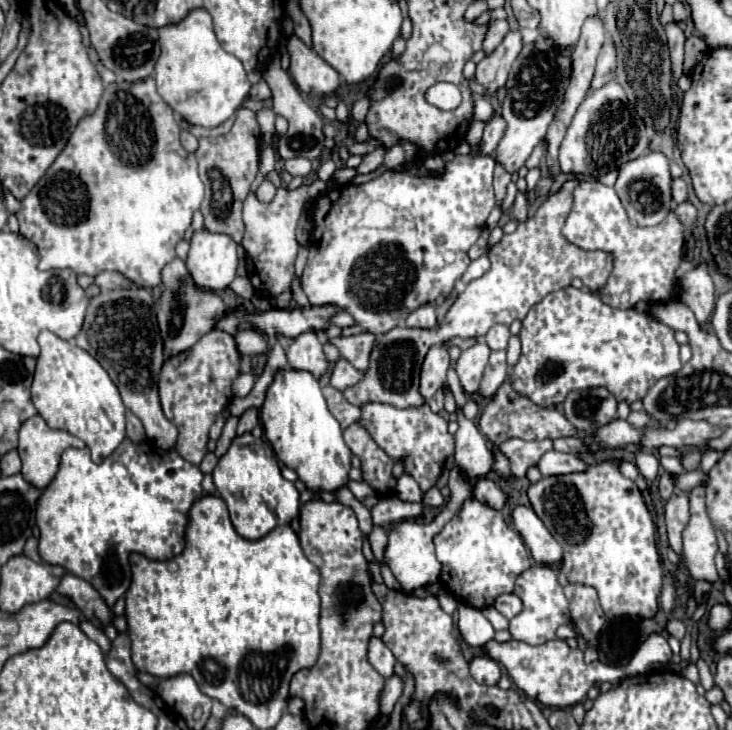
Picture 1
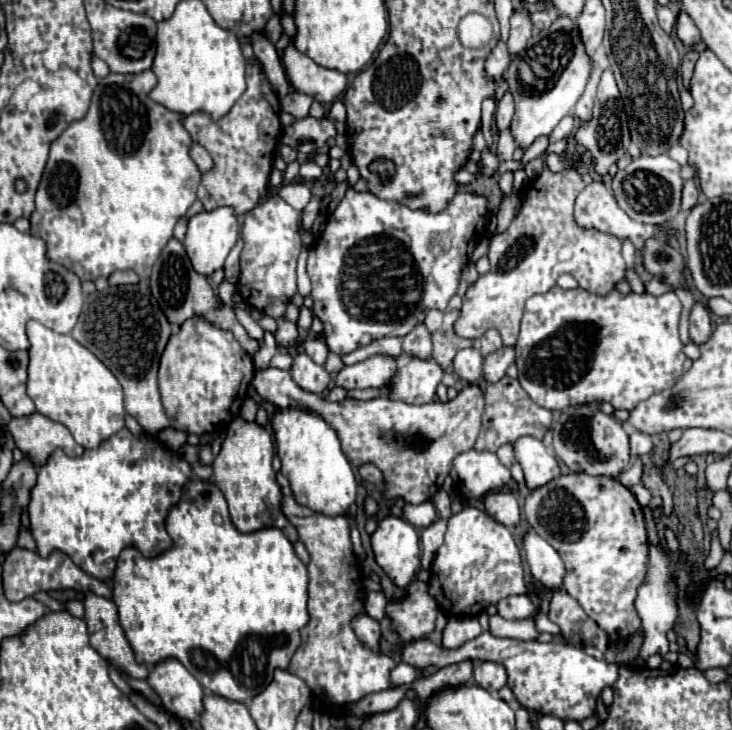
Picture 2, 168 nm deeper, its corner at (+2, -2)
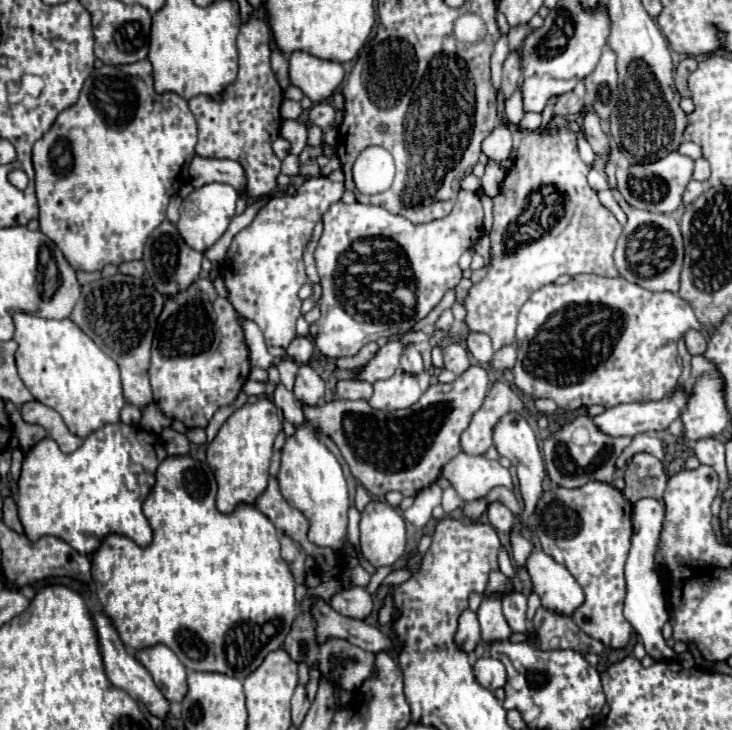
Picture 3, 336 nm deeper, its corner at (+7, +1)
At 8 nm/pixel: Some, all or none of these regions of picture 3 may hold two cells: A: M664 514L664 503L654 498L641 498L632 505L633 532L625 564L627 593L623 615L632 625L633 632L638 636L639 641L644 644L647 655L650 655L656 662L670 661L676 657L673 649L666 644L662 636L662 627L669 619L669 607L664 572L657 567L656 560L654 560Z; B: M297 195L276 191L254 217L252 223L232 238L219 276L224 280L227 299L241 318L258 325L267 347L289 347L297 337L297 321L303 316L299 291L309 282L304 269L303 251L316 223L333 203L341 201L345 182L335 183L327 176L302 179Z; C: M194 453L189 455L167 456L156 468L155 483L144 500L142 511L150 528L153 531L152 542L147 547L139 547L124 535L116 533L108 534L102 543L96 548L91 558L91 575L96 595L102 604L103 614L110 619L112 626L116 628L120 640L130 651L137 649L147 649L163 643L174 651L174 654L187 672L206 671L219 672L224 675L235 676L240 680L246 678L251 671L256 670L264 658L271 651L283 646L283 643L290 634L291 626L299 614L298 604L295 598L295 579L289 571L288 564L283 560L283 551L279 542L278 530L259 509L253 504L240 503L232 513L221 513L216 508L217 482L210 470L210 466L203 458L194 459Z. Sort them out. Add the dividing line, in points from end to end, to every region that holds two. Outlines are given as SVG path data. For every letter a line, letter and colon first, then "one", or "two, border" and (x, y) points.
A: one
B: one
C: one

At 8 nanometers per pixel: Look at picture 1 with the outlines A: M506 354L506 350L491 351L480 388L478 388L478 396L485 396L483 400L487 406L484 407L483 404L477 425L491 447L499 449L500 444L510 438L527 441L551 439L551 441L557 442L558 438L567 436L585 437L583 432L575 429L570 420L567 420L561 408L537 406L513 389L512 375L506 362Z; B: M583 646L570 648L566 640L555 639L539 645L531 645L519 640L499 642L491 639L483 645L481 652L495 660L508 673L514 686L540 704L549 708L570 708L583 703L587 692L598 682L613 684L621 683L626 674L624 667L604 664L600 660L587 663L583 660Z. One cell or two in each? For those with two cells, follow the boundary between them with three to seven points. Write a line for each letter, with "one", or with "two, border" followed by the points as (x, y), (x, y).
A: two, border (510, 373), (498, 386), (493, 395), (485, 400)
B: one

